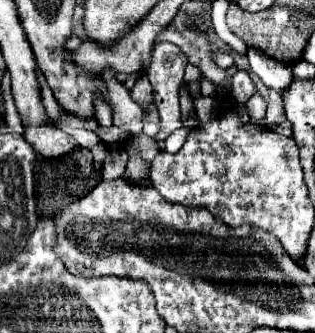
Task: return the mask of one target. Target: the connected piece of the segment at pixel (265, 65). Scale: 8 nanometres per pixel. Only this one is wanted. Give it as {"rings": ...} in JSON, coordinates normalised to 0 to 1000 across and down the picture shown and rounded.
{"rings":[[[787,144],[781,156],[787,180],[794,180],[794,204],[800,216],[863,270],[889,270],[895,258],[908,258],[908,246],[921,246],[927,234],[927,204],[921,192],[883,186],[870,174],[857,174],[851,162],[838,162],[819,144]]]}

